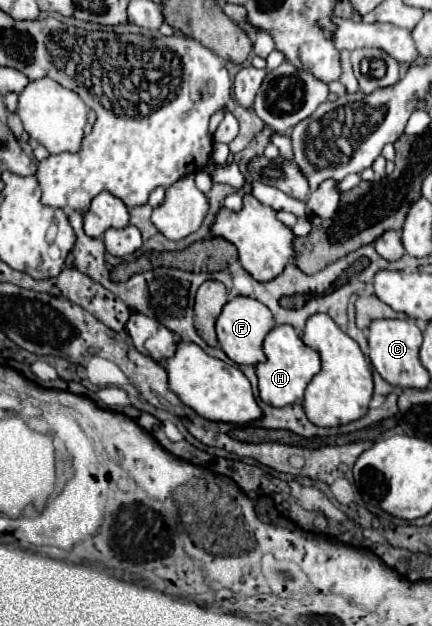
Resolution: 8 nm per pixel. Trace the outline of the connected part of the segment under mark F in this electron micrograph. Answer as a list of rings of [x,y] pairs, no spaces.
[[[235,297],[231,301],[227,301],[227,305],[223,307],[219,319],[217,319],[217,339],[221,349],[225,351],[225,355],[237,363],[237,365],[257,365],[265,361],[265,353],[263,353],[263,339],[265,335],[275,327],[275,319],[273,313],[269,311],[267,305],[263,305],[261,301],[253,299],[253,297]]]

